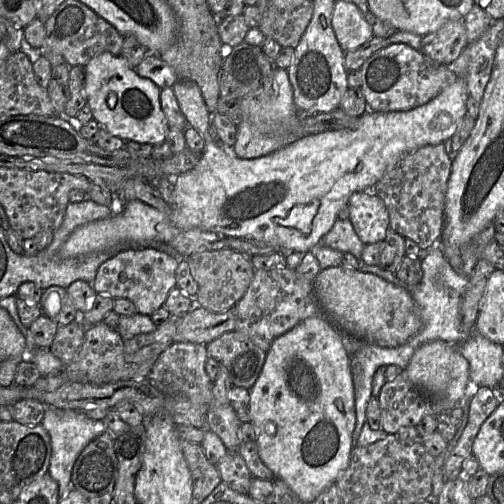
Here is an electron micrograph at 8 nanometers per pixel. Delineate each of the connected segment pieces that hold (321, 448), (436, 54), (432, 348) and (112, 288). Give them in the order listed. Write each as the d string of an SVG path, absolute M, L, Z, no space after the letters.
M323 316L309 317L272 342L269 350L266 352L266 359L260 375L249 390L250 402L248 412L250 423L254 427L255 442L258 446L259 456L274 475L282 479L303 502L314 501L329 486L335 484L338 476L348 467L351 452L355 447L355 440L353 438L356 426L355 388L350 368L350 357L341 342L340 332L336 327L330 324Z
M463 19L452 20L433 33L422 36L420 51L442 65L455 61L468 46Z
M436 340L421 345L403 369L407 379L422 393L436 399L458 403L470 382L469 363L455 344Z
M153 247L126 248L113 252L98 268L92 286L97 293L113 299L132 301L137 312L150 316L164 306L169 292L176 287L179 258Z

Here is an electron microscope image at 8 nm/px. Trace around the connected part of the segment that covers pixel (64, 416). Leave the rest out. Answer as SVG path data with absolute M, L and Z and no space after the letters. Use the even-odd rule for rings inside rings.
M46 406L40 424L49 433L51 439L52 455L48 474L58 484L59 498L64 499L74 489L71 482L71 471L78 455L92 440L108 430L103 420L94 420L79 411L54 406Z

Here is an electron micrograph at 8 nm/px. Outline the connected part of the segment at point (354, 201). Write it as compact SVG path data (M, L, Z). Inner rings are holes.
M355 192L347 207L349 220L365 245L381 242L389 228L389 214L384 202L373 192Z

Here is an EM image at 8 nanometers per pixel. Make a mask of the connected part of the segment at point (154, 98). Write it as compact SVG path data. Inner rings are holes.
M104 52L84 65L84 91L94 120L112 135L125 141L148 143L152 146L166 141L169 123L161 103L161 89L141 77L121 55Z

